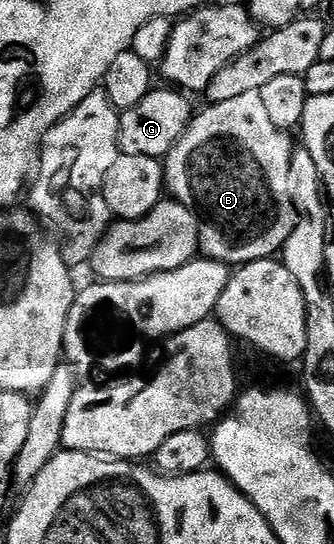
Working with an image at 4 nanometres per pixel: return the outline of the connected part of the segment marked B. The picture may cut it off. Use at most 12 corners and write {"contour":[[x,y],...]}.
{"contour":[[259,91],[213,103],[166,156],[200,250],[283,252],[293,136]]}

